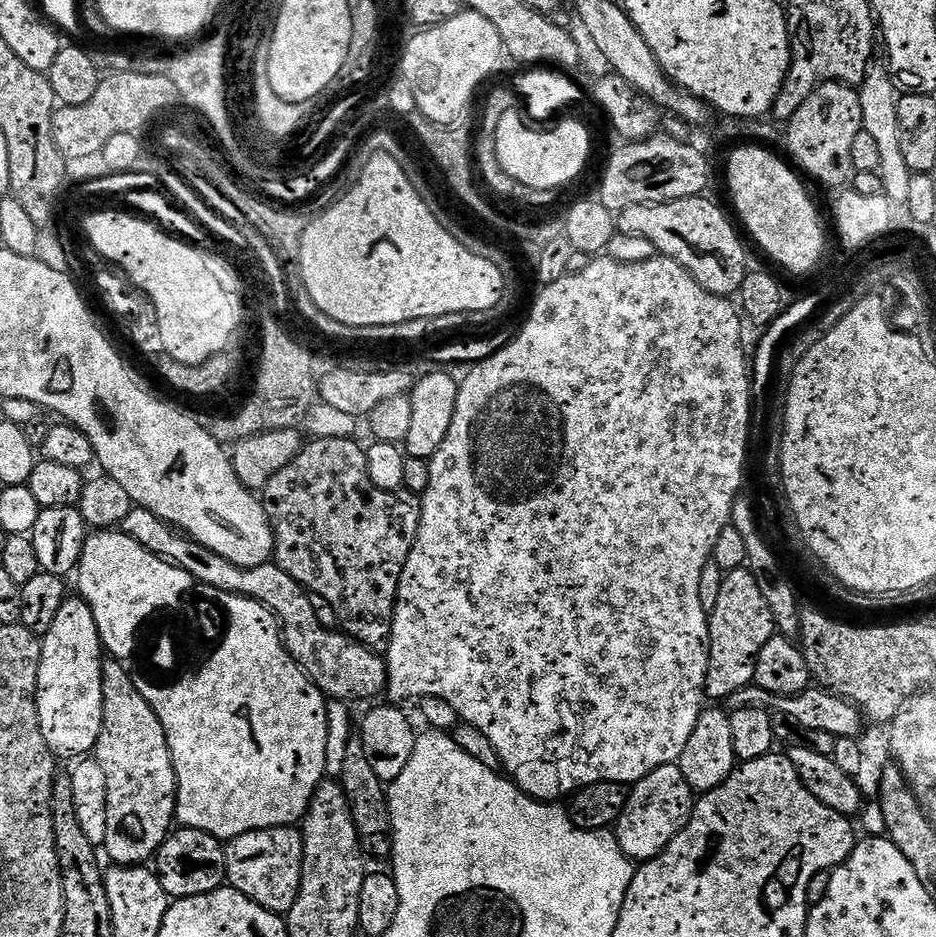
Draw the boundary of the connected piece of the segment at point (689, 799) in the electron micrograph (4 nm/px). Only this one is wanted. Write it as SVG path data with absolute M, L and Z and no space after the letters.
M679 763L659 766L658 770L648 774L644 780L631 785L626 806L614 825L616 841L633 862L658 858L687 826L693 807L694 793L686 782Z

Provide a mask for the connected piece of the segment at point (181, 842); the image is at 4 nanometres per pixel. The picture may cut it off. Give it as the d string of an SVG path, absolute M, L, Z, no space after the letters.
M177 827L168 833L164 845L156 853L154 871L162 882L162 890L166 890L166 894L172 900L210 894L225 887L228 879L224 844L218 837L206 834L202 830Z

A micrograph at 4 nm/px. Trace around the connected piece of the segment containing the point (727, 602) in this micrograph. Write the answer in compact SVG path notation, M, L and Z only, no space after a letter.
M747 566L723 573L724 581L716 592L716 601L708 613L708 669L704 695L709 701L724 702L756 679L758 654L762 646L777 635L774 614L770 614L762 590Z

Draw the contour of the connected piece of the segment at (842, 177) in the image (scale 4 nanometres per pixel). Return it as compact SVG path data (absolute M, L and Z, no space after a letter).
M842 83L822 84L786 121L787 155L801 173L809 172L818 183L825 184L828 188L843 189L847 185L844 183L854 176L851 151L854 138L863 129L862 103L859 98L859 91L855 87Z

